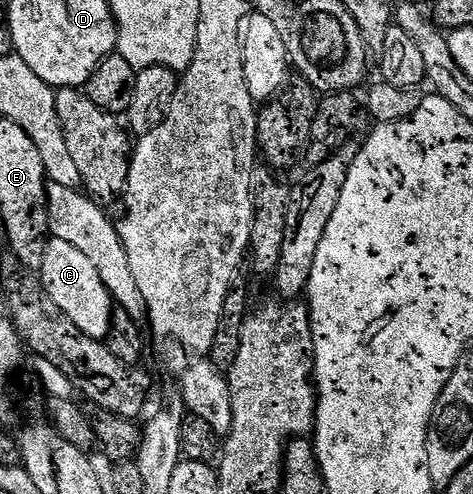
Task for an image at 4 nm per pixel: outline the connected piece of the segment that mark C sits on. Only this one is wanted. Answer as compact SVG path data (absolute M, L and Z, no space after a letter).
M54 237L47 240L47 252L41 268L43 287L57 301L57 309L77 325L81 333L100 341L106 340L111 328L111 308L113 300L109 289L105 289L105 281L97 274L97 269L85 257L85 253L73 249L69 241L61 241Z

